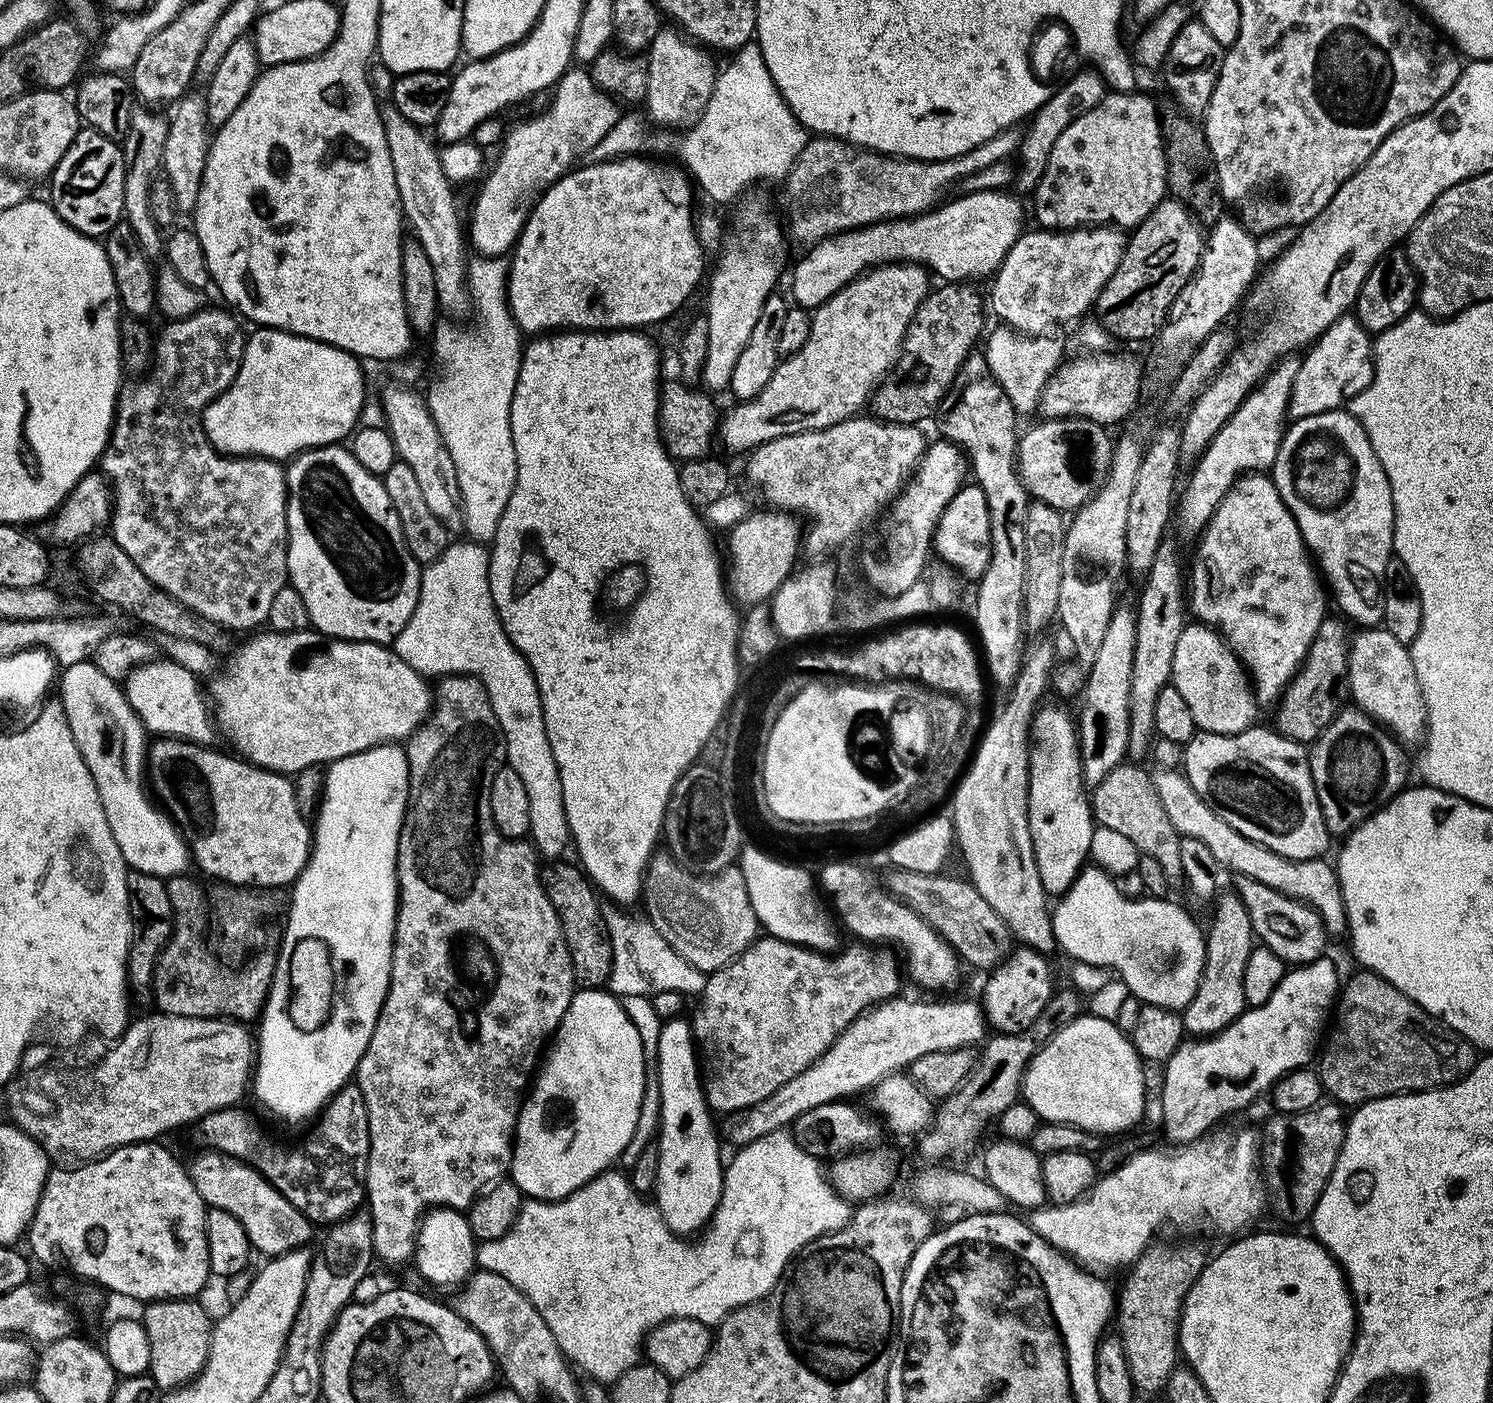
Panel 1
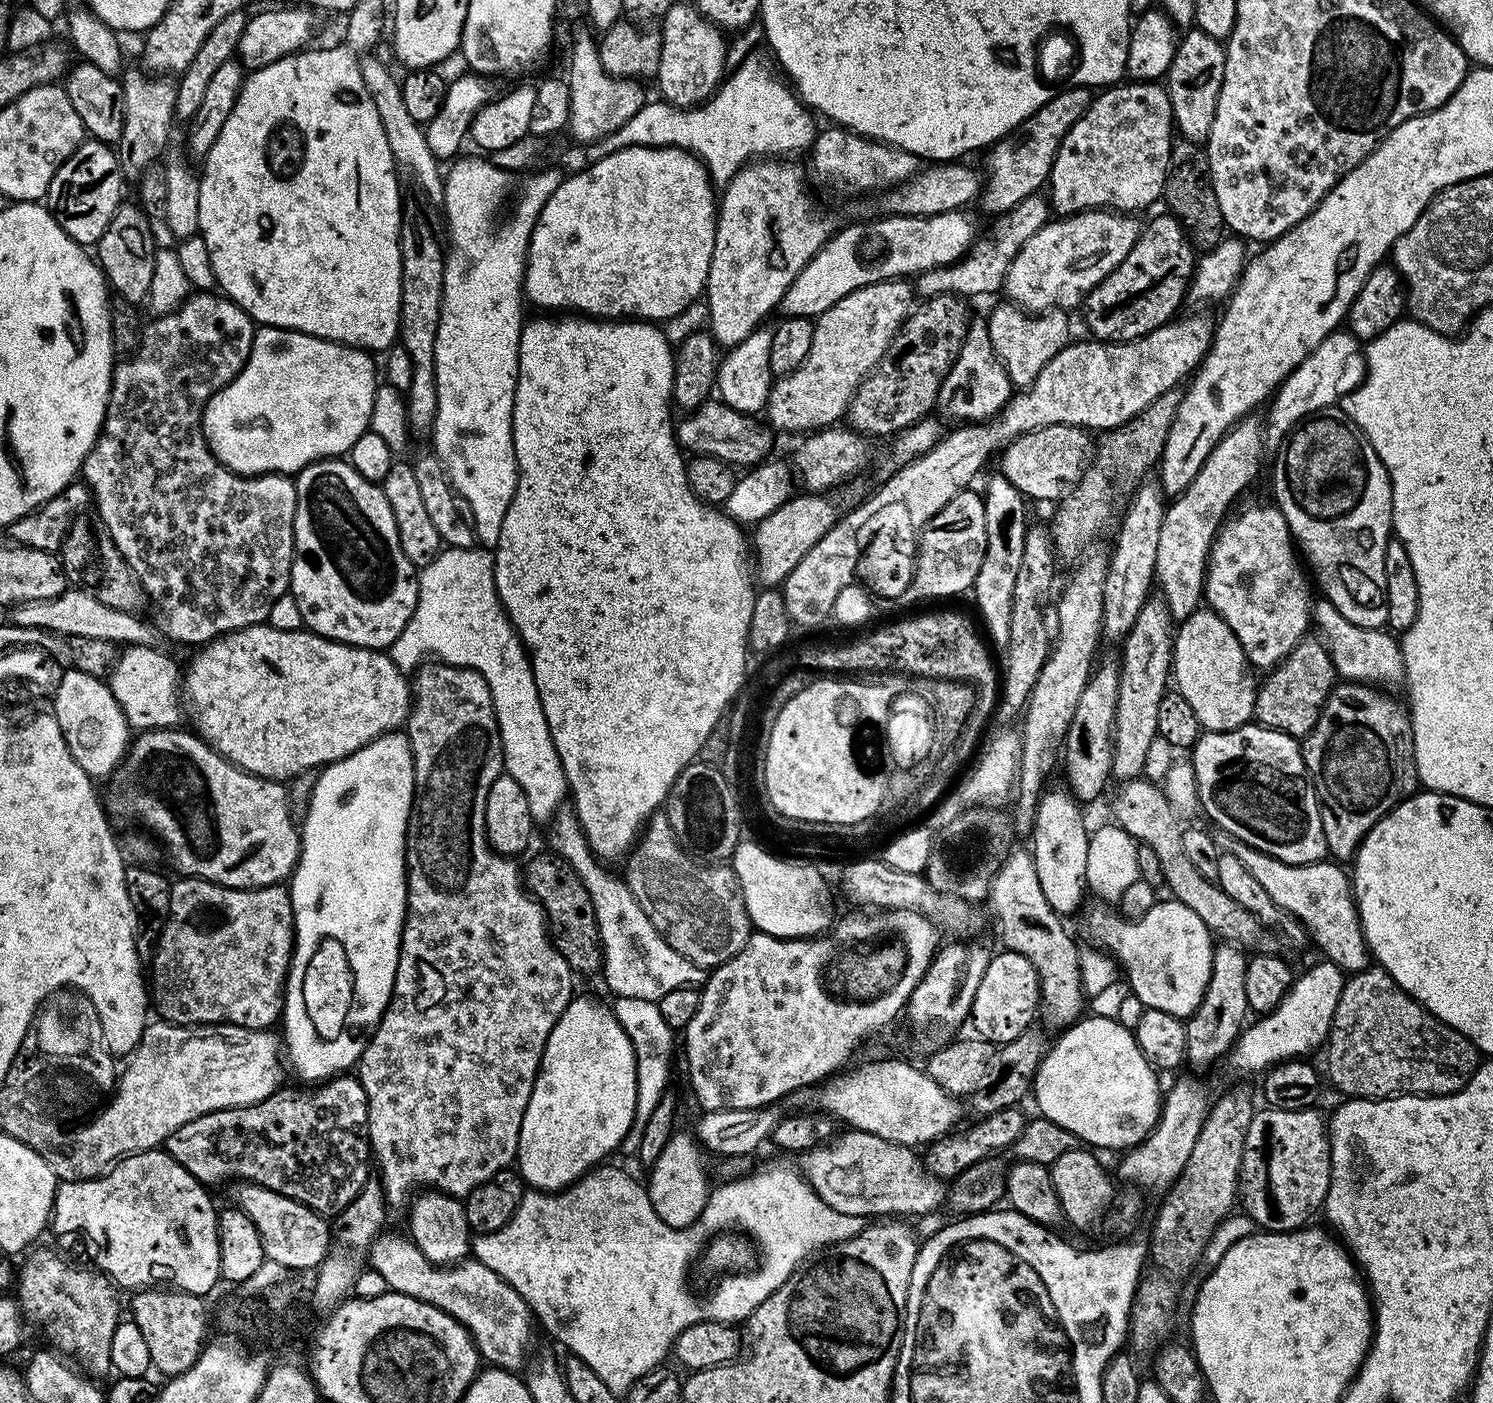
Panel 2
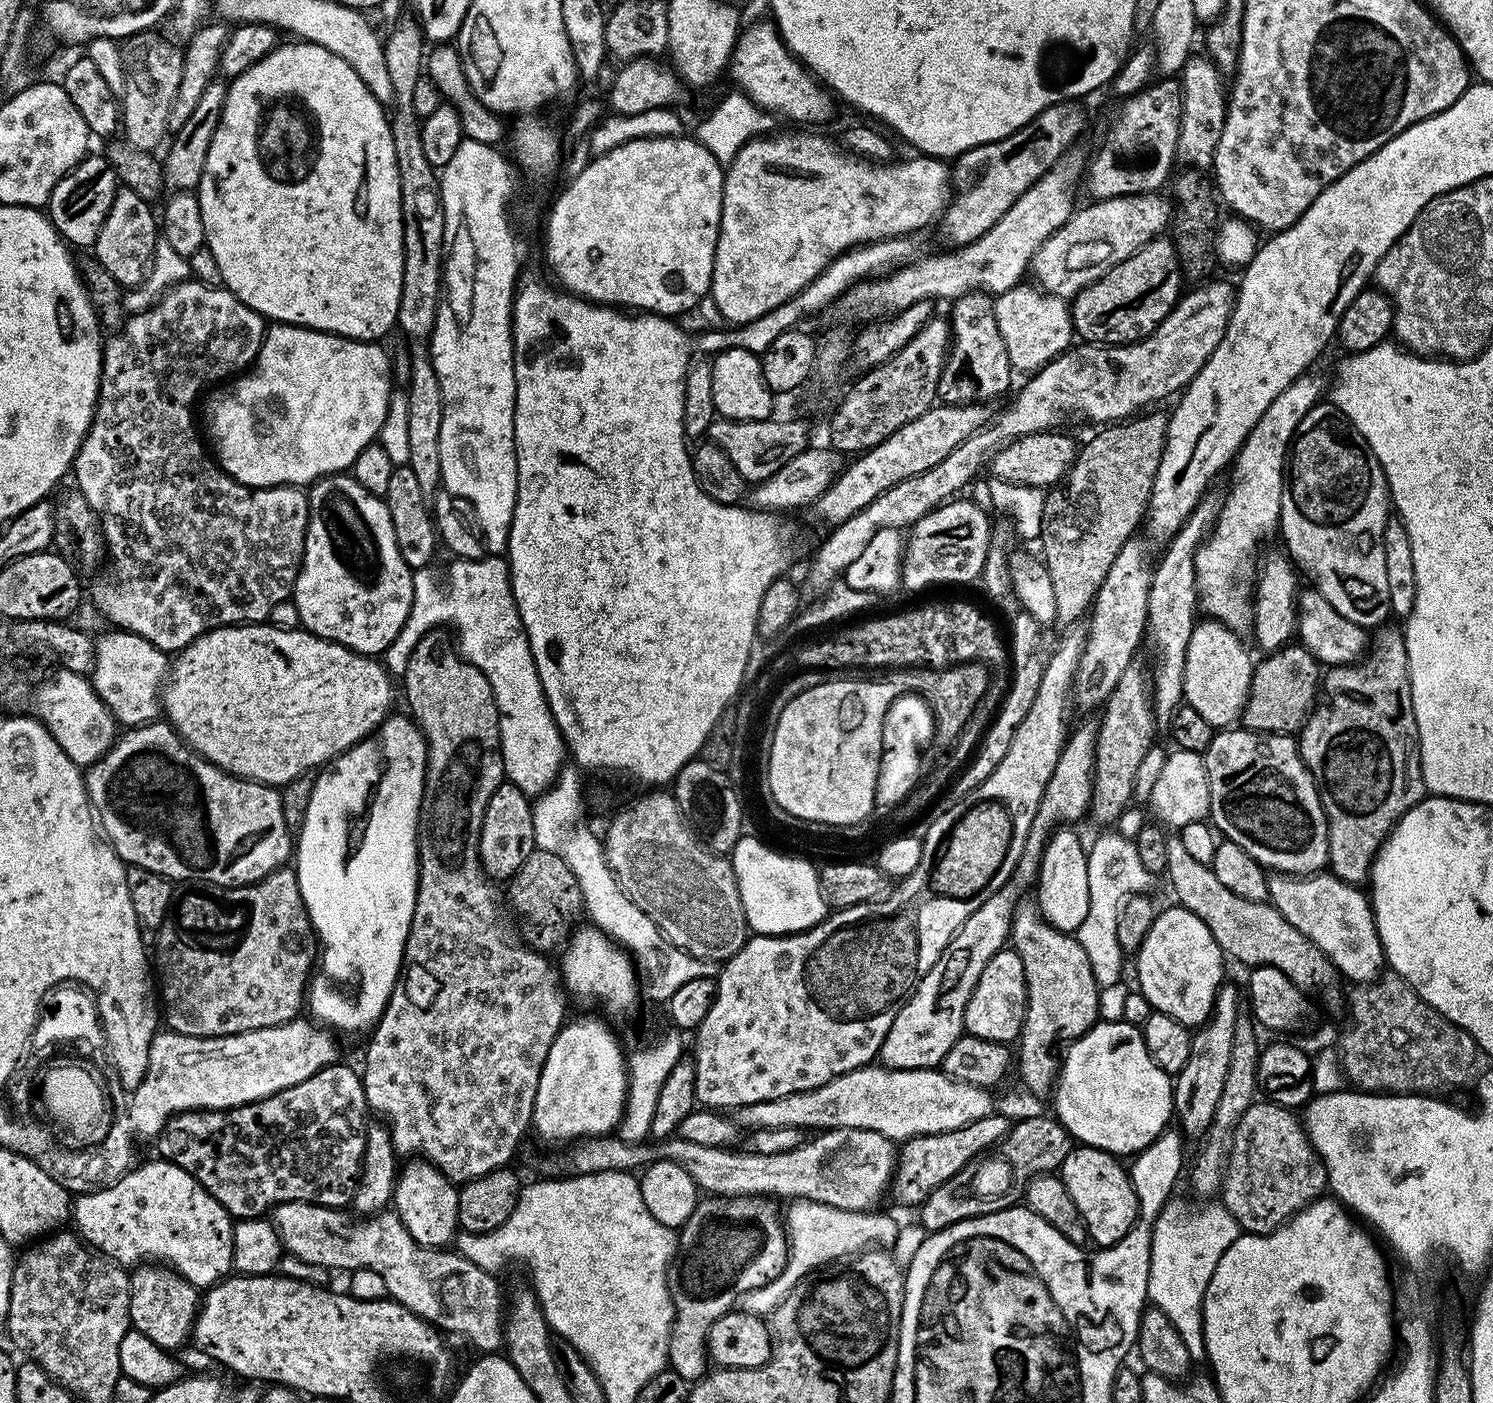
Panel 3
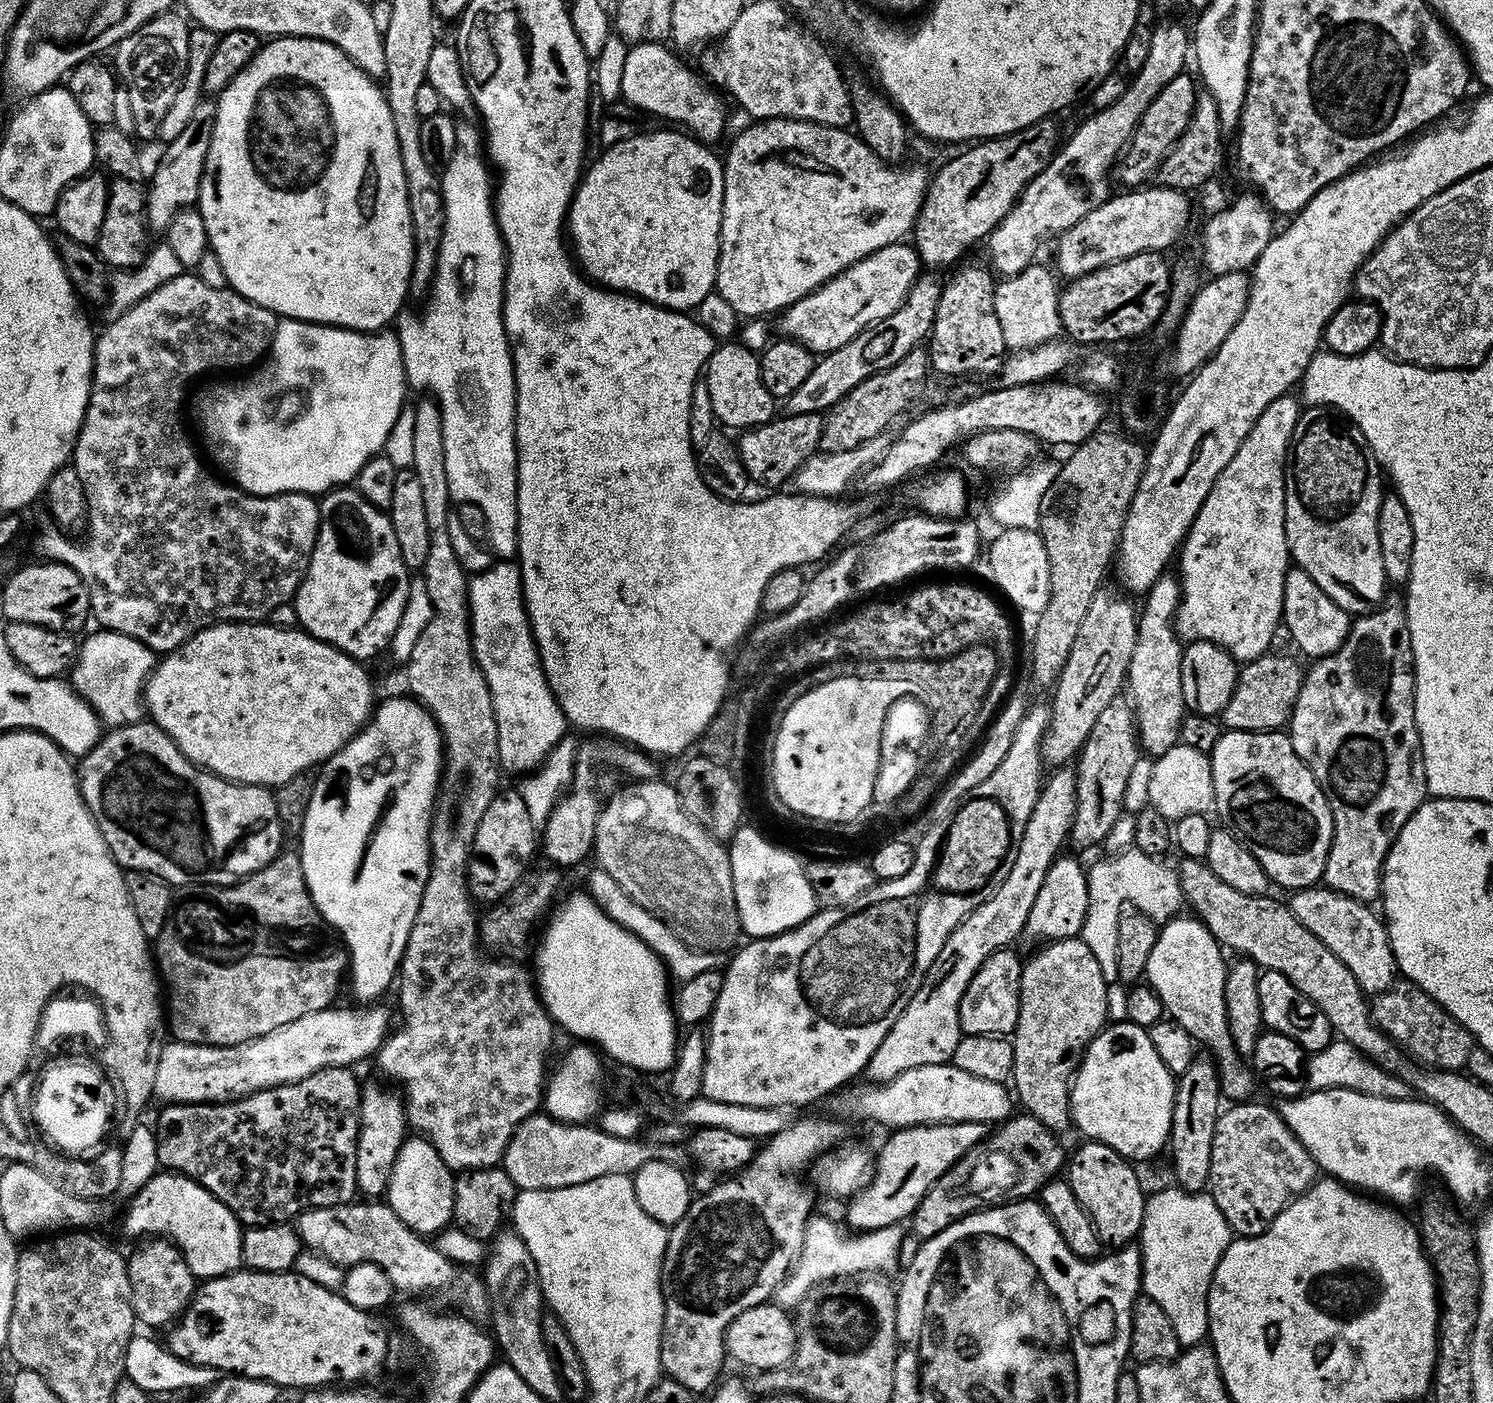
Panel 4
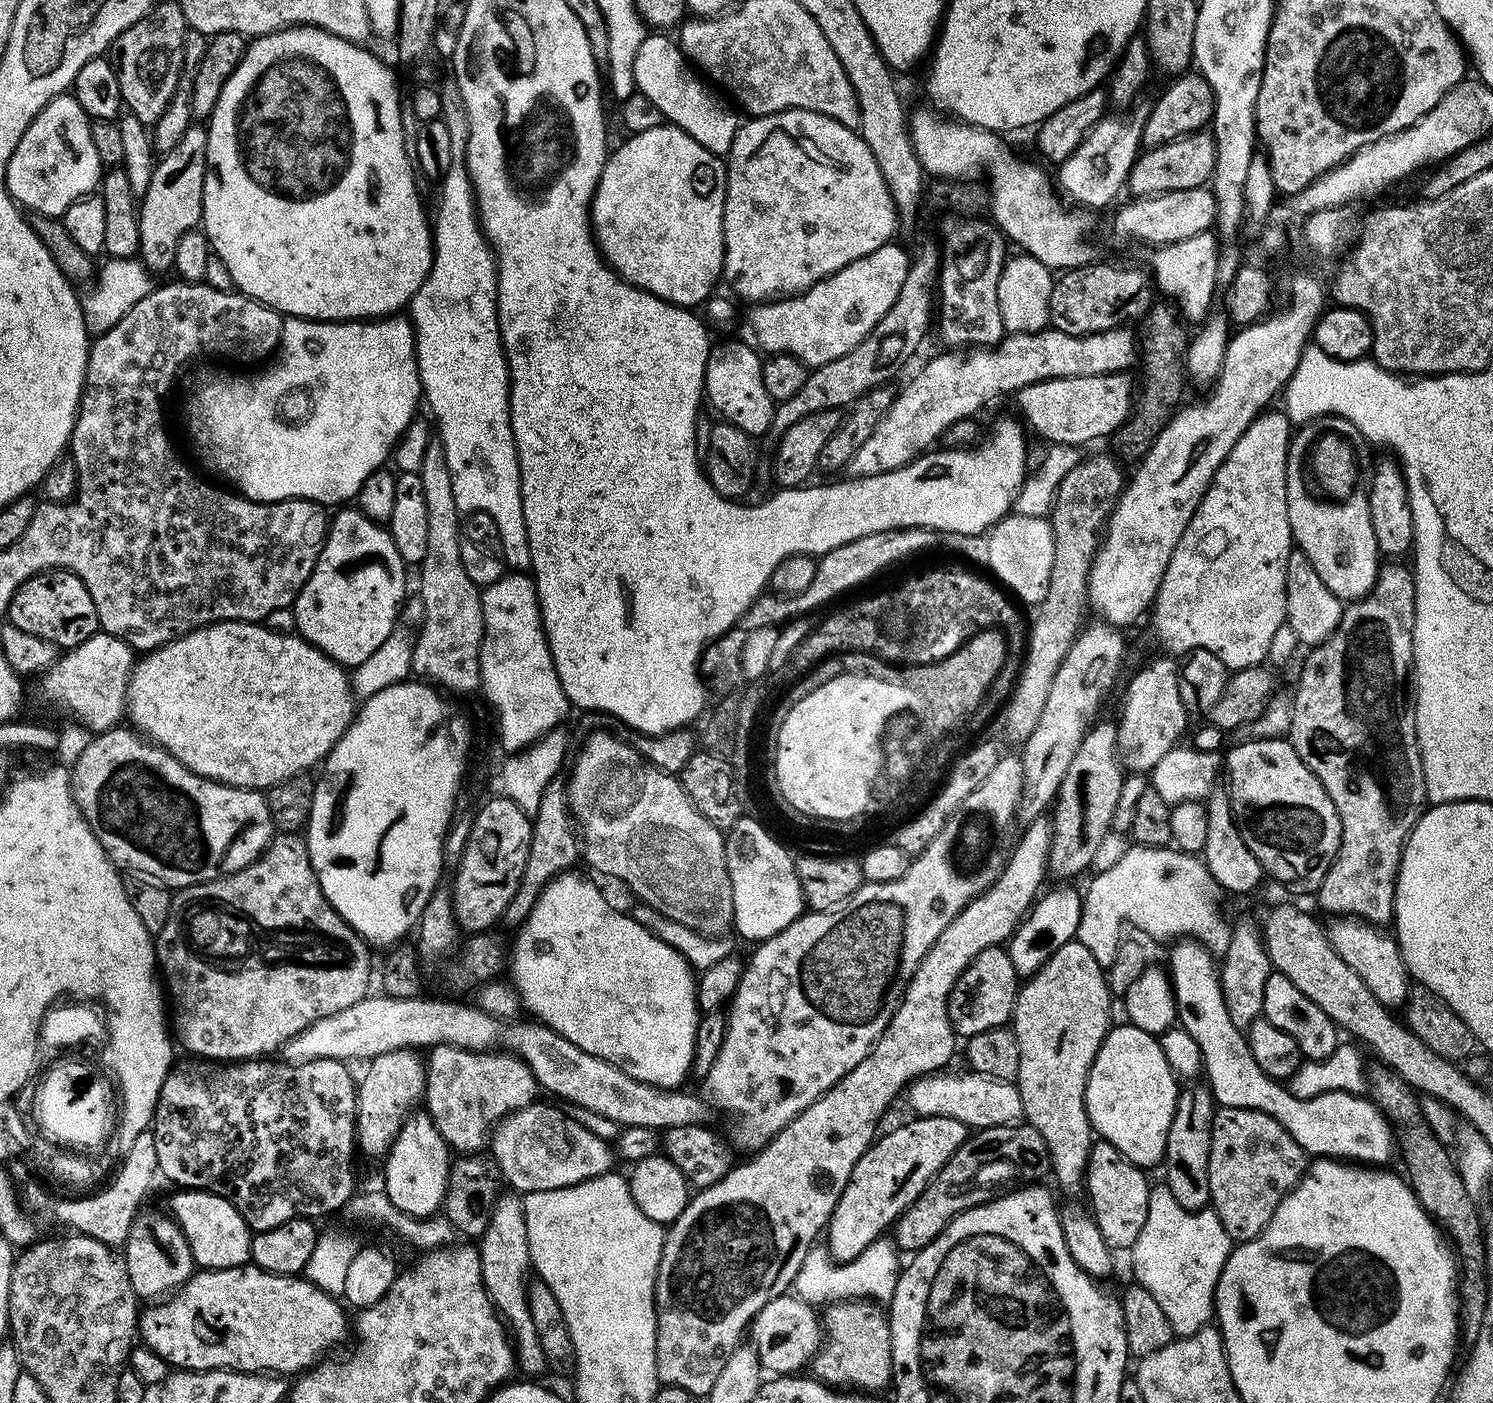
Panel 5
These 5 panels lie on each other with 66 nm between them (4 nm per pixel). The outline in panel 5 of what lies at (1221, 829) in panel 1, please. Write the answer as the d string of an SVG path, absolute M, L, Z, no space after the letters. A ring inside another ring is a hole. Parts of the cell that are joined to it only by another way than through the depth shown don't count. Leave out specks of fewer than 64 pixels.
M1332 918L1329 921L1326 924L1328 941L1330 946L1334 946L1338 958L1342 958L1342 962L1346 962L1362 982L1366 982L1370 994L1374 994L1378 1002L1390 1009L1403 1005L1410 991L1410 977L1395 939L1389 933L1387 936L1377 925L1359 918Z

